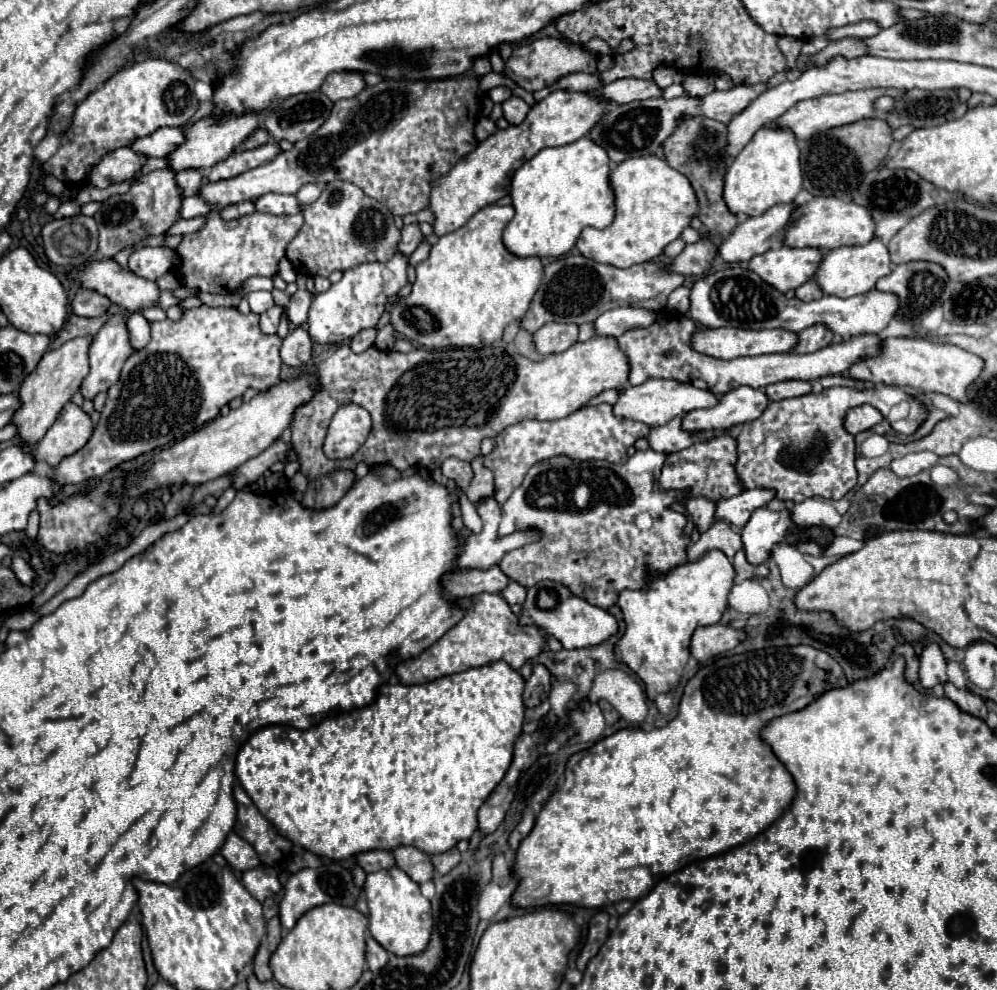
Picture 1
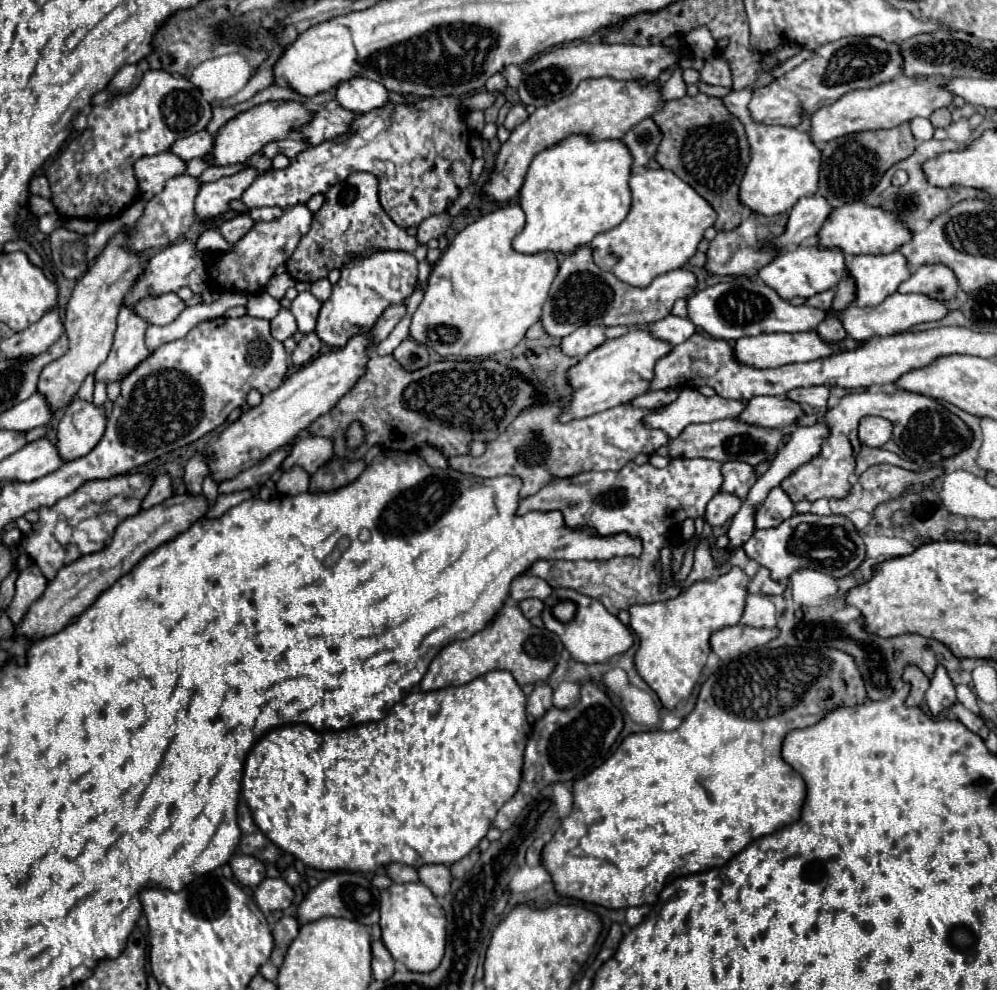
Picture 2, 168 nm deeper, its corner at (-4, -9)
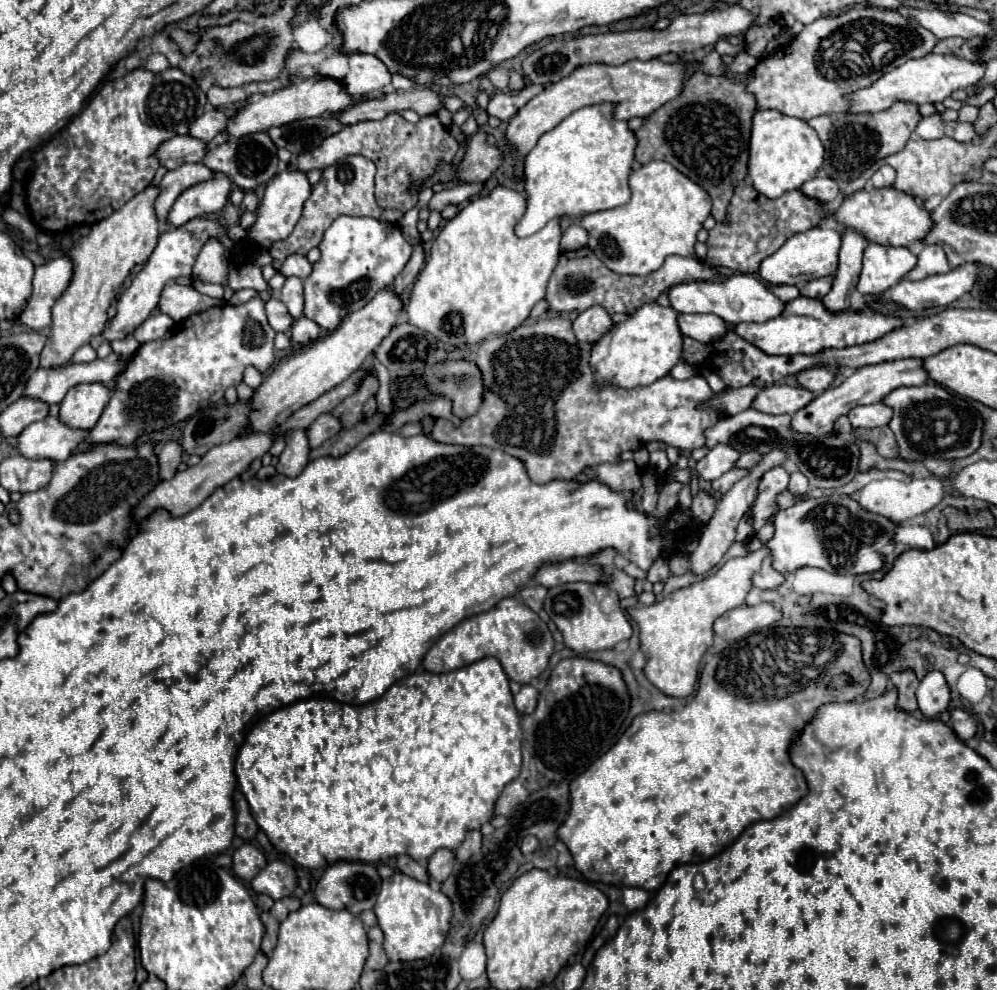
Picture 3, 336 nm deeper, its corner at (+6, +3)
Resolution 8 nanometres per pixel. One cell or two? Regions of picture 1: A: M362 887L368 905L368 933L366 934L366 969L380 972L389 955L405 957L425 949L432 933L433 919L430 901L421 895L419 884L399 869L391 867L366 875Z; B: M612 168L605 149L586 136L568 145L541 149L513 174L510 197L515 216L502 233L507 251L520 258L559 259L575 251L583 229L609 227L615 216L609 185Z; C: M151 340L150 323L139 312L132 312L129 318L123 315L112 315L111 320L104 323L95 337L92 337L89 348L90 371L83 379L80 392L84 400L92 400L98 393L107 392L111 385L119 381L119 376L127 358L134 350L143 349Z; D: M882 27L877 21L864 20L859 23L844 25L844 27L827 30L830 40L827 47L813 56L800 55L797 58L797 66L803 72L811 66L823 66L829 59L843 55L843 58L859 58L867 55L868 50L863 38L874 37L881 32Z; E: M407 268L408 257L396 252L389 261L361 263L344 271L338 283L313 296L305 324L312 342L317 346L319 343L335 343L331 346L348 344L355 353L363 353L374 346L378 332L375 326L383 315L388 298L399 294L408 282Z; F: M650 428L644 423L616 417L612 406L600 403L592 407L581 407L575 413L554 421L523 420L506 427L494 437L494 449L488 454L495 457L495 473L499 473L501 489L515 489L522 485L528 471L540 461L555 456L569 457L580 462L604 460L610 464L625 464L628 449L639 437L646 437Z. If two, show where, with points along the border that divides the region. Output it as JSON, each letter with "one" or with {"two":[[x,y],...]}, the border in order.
{"A":{"two":[[368,933],[379,943],[389,954]]},"B":"one","C":{"two":[[126,318],[125,327],[129,343],[134,349]]},"D":{"two":[[862,38],[858,36],[845,36],[830,40]]},"E":{"two":[[374,327],[363,328],[348,343]]},"F":"one"}

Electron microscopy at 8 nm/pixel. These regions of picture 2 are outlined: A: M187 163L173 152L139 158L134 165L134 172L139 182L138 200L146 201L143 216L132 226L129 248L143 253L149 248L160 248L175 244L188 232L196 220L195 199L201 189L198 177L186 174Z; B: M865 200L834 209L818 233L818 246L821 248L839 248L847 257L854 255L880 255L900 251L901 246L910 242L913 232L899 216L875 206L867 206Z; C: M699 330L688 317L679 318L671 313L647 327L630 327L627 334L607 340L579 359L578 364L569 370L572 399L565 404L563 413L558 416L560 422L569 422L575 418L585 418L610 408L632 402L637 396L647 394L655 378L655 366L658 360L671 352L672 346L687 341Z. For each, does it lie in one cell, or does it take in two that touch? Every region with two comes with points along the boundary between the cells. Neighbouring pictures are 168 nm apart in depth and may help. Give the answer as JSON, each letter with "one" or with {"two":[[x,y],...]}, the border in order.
{"A":{"two":[[185,173],[171,177],[158,193],[146,201]]},"B":"one","C":{"two":[[645,327],[656,337],[664,339],[672,345]]}}

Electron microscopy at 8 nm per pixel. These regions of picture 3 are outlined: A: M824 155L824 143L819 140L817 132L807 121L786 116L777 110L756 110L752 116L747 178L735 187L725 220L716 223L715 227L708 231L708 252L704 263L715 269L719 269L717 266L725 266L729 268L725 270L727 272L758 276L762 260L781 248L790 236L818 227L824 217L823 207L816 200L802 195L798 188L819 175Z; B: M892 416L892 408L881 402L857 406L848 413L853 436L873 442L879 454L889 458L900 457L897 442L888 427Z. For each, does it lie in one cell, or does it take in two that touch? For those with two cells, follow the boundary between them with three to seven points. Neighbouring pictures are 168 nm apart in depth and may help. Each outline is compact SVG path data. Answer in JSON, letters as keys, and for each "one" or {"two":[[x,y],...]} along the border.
{"A":{"two":[[747,177],[756,191],[771,199],[787,190],[797,189]]},"B":{"two":[[887,426],[872,427],[870,429],[858,428],[853,431]]}}

